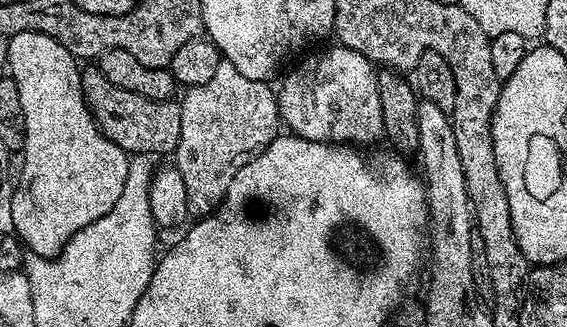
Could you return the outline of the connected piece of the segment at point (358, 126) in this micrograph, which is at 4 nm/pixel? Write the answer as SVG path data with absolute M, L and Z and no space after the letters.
M333 44L329 50L309 53L278 86L280 120L297 138L311 142L368 146L384 138L382 103L378 97L377 67L362 52Z

